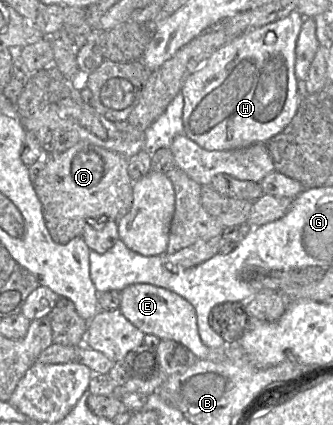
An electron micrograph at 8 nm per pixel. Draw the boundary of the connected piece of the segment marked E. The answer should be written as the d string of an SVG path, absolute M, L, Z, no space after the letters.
M132 284L121 292L120 311L145 335L151 334L161 340L173 340L187 347L198 359L222 362L226 359L226 347L206 346L198 333L197 314L194 306L179 294L152 284Z

